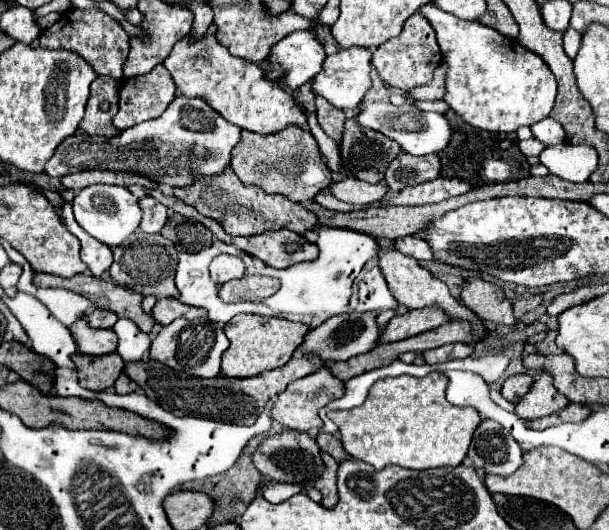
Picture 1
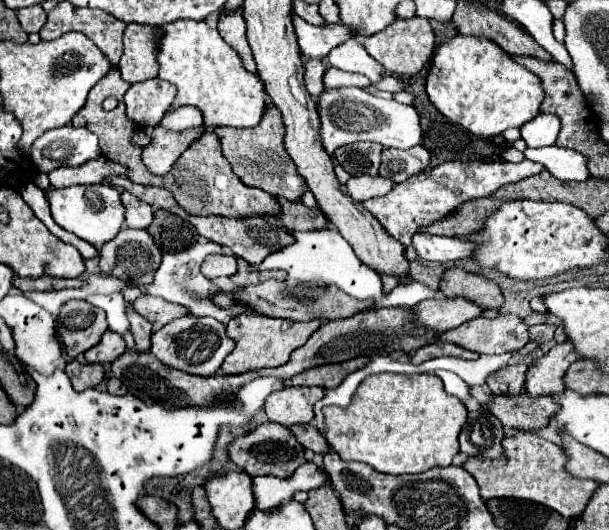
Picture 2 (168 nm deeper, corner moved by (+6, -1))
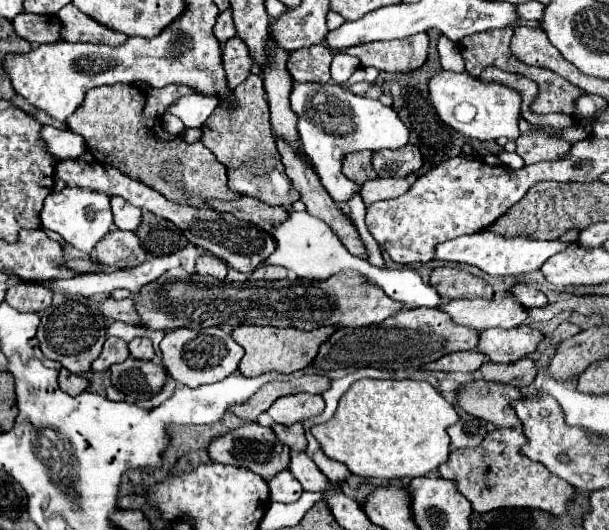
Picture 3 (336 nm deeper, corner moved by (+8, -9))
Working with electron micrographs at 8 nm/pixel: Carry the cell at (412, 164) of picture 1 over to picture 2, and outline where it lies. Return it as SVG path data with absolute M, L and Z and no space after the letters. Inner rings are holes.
M415 146L413 150L383 150L383 162L379 174L399 184L419 172L423 172L431 162L429 152L423 146Z

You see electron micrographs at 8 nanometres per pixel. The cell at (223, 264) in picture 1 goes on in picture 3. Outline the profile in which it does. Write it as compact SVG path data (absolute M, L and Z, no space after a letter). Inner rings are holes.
M213 254L199 256L195 262L195 270L199 274L209 274L209 276L215 276L219 280L225 280L225 276L227 276L227 264L223 260L215 258Z

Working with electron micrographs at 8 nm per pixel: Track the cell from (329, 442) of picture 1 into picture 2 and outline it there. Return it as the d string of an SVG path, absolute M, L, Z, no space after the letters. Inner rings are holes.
M305 424L305 426L291 426L291 432L297 436L297 440L307 448L307 450L313 450L313 452L319 452L319 454L327 454L329 452L329 444L327 440L319 434L319 430L311 424Z

